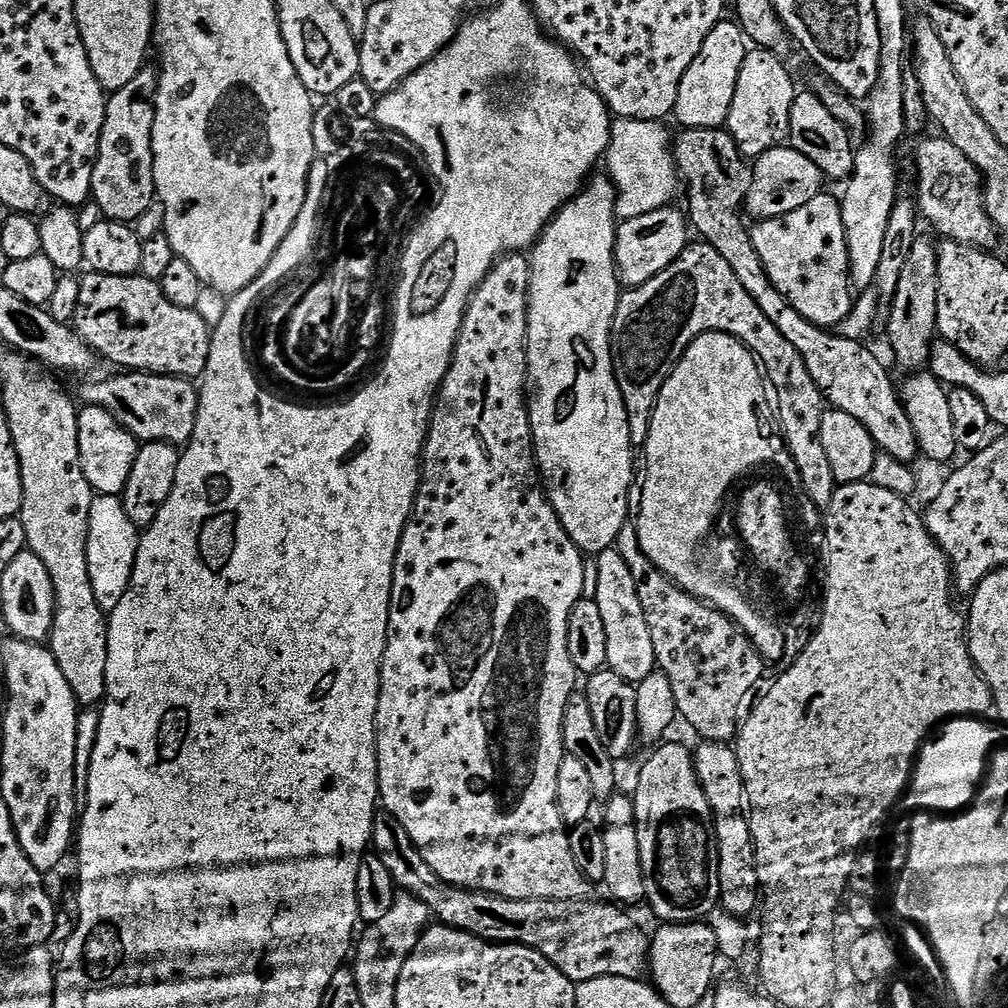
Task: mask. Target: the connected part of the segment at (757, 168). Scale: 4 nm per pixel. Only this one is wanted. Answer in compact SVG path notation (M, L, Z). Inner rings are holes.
M791 146L766 150L766 154L755 157L751 170L752 181L746 201L746 212L749 217L752 215L753 221L756 222L790 214L794 210L806 206L806 202L814 202L814 198L818 198L825 191L826 177L822 174L822 170L818 170L818 166L814 166L814 162L810 162L810 158L806 158L806 154L798 154L798 150L794 150Z

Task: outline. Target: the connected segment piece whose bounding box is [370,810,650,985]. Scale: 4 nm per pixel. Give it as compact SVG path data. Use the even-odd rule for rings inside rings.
M387 810L377 811L372 827L372 842L370 845L374 855L390 870L390 878L394 878L397 889L414 894L418 902L426 902L429 913L439 923L447 928L456 928L460 932L468 932L483 940L490 940L498 944L521 944L533 948L542 954L566 978L578 985L594 978L617 976L618 978L641 979L648 972L649 933L640 929L640 924L631 916L631 911L617 906L615 903L603 904L600 900L585 898L582 900L511 900L501 896L492 896L488 892L470 892L467 888L459 888L447 884L438 874L430 870L426 858L422 858L420 851L414 846L410 834Z

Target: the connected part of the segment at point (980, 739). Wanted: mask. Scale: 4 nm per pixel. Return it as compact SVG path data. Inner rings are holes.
M953 718L921 747L906 792L910 807L931 810L936 814L952 814L967 809L973 803L985 779L986 765L997 747L995 730L984 722L980 718Z

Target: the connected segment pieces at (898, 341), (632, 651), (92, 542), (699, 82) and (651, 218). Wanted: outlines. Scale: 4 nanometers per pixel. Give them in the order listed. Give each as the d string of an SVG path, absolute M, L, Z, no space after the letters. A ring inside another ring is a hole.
M919 235L900 273L898 288L886 327L886 334L897 364L904 372L917 372L927 367L932 342L937 335L938 258L937 243Z
M613 546L595 557L596 560L596 593L594 599L598 611L602 613L602 622L606 622L607 667L616 672L623 680L635 686L650 673L657 671L654 641L650 639L650 626L646 626L646 614L642 614L642 602L638 602L638 590L634 590L634 578L622 559L622 554Z
M93 495L86 542L86 562L90 570L90 586L94 586L94 598L98 598L98 606L106 614L110 614L114 606L122 602L122 594L126 594L130 586L141 535L141 529L136 528L134 522L130 522L121 497Z
M724 18L706 34L698 58L690 62L682 82L678 86L678 102L674 120L684 128L724 128L730 114L730 102L734 102L734 86L738 86L738 70L749 52L744 31L735 19Z
M676 206L659 208L638 218L620 220L616 230L616 274L625 289L637 288L650 278L662 274L684 252L690 243L690 224Z

